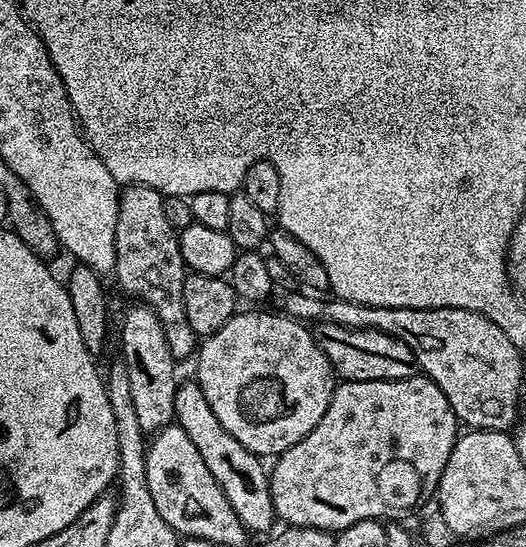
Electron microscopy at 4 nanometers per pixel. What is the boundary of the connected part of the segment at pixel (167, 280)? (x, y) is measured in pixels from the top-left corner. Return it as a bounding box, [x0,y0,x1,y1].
[114,184,198,359]

